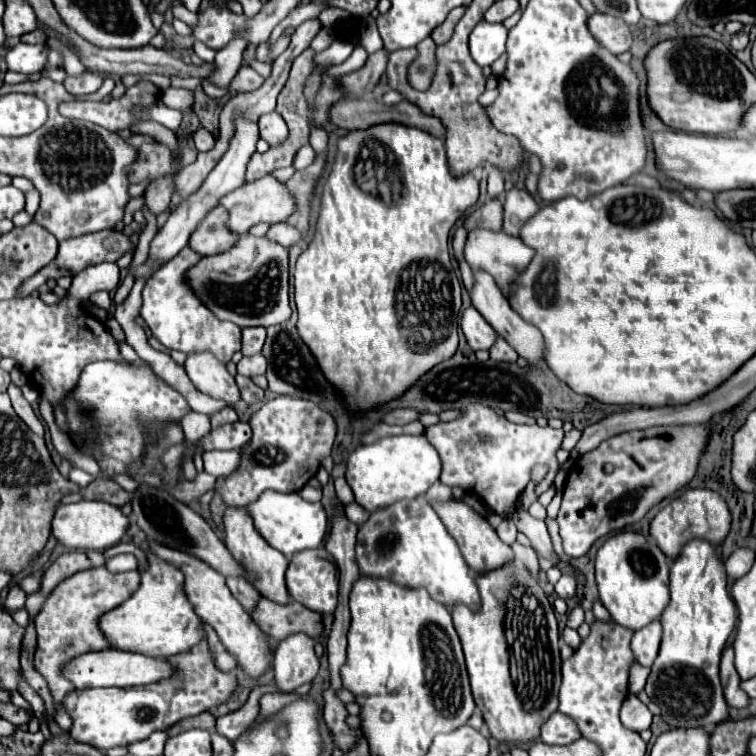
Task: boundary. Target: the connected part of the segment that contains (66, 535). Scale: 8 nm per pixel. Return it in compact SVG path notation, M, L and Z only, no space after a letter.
M78 501L78 503L60 503L52 519L52 535L58 543L70 549L98 549L104 551L116 545L128 529L128 517L114 505L104 501Z

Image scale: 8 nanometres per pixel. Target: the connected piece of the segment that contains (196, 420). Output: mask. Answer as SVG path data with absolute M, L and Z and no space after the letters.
M188 411L180 419L180 425L184 429L186 441L196 441L196 437L204 435L206 431L210 431L210 417L202 415L202 413L196 413L196 411Z

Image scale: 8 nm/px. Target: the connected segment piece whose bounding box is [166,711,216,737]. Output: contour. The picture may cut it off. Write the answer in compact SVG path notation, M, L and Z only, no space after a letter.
M200 713L196 717L190 717L190 719L184 719L180 723L176 723L174 727L170 727L166 733L172 737L172 735L178 735L186 729L206 729L206 731L212 731L216 727L216 717L212 713Z

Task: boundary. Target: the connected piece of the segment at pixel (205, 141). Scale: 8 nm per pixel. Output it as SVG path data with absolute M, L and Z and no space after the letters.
M196 129L190 133L190 139L198 151L206 151L214 147L214 137L206 129Z

